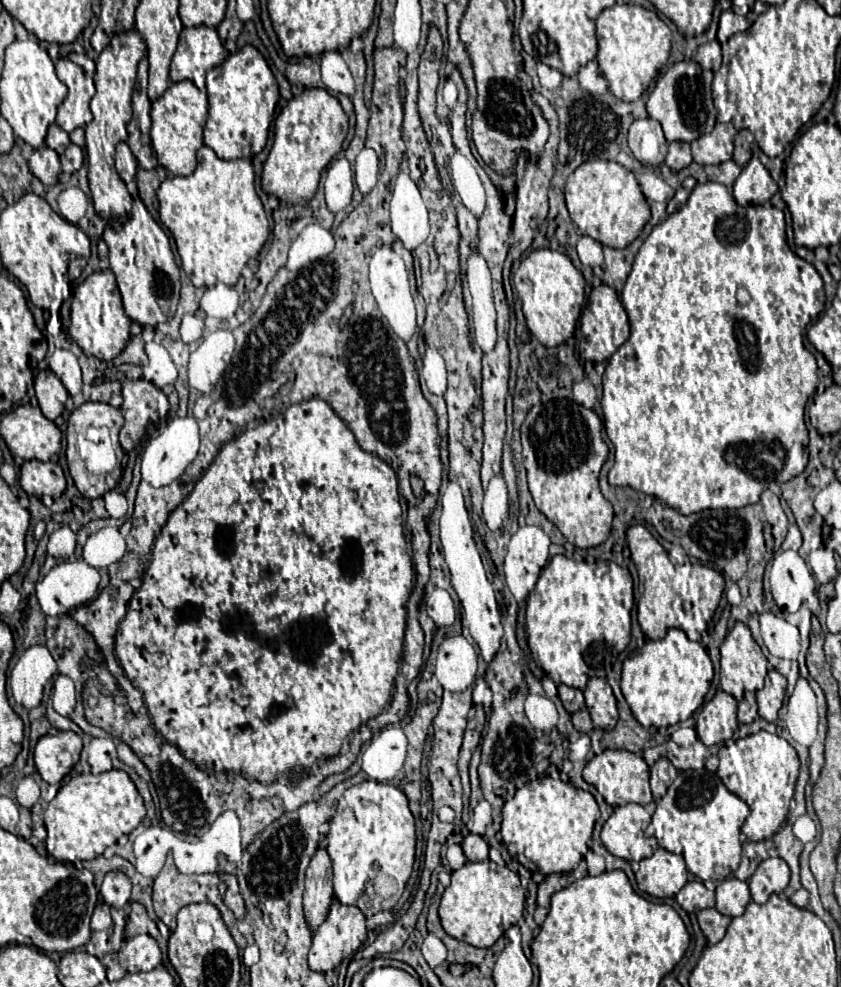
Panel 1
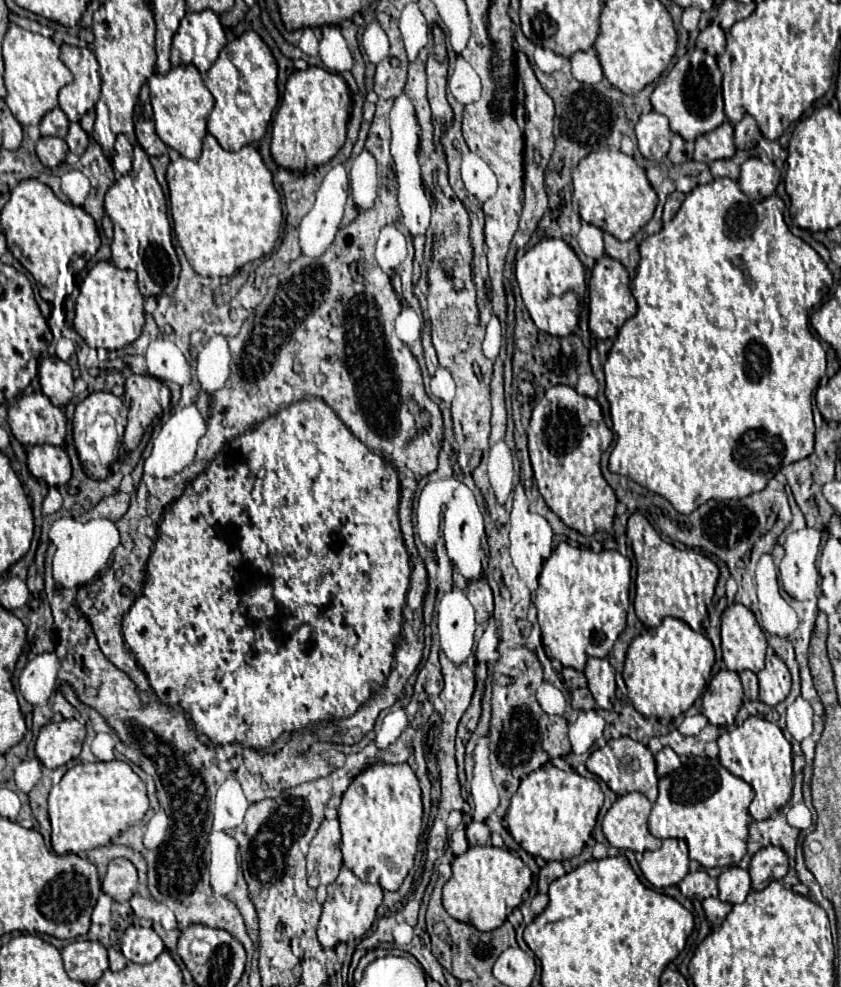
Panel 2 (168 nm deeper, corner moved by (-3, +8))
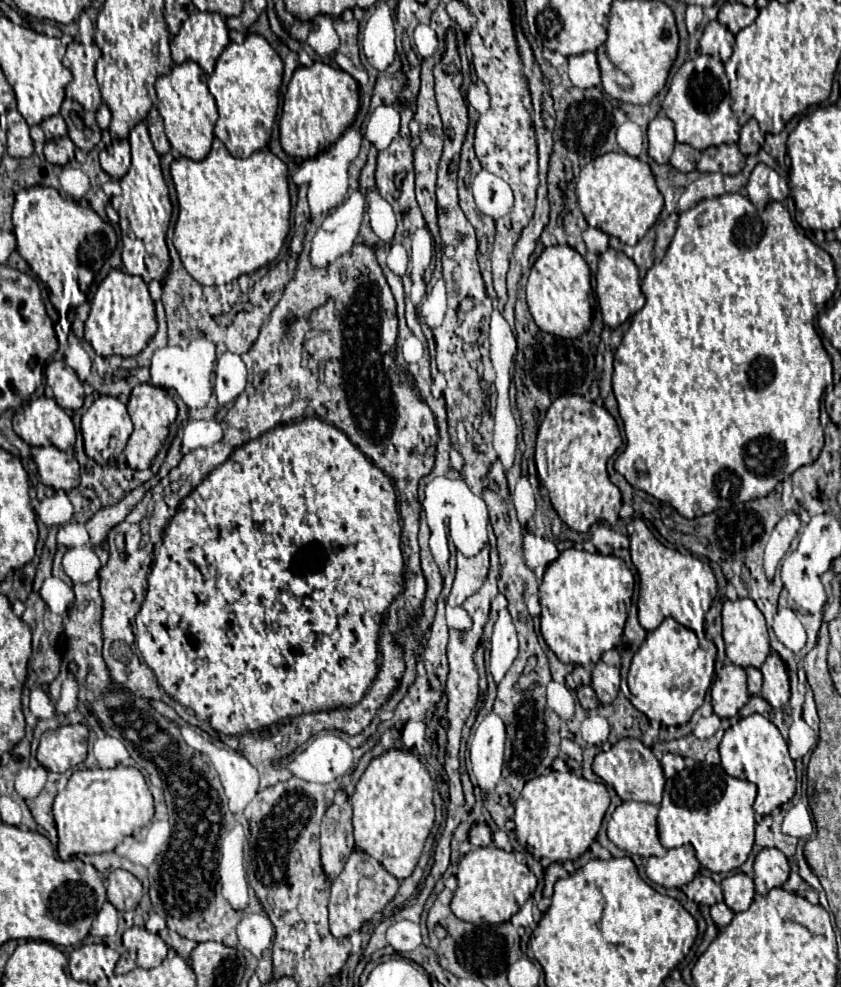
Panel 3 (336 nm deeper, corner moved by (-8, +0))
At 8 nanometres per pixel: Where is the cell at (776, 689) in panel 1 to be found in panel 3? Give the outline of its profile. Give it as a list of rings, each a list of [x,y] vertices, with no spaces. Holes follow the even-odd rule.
[[[772,652],[766,662],[762,664],[762,674],[764,674],[764,686],[762,686],[762,698],[774,708],[782,708],[790,700],[790,682],[786,674],[786,666],[780,660],[776,652]]]

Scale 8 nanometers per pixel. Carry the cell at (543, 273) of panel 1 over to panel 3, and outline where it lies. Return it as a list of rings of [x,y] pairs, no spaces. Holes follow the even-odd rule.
[[[550,246],[534,262],[526,282],[526,302],[530,314],[542,332],[560,338],[580,338],[592,322],[590,306],[590,268],[586,260],[570,246]]]

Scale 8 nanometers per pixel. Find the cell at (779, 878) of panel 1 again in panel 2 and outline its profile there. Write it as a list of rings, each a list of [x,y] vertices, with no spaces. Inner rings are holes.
[[[765,846],[751,858],[749,864],[751,888],[763,890],[769,882],[781,880],[787,874],[787,870],[789,870],[787,854],[777,846]]]

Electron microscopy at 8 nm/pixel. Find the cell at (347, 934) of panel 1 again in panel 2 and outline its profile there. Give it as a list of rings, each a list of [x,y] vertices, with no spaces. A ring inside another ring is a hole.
[[[341,866],[337,880],[327,886],[327,900],[323,902],[323,914],[317,928],[321,946],[335,948],[339,942],[363,938],[371,930],[377,906],[381,902],[383,902],[383,888],[379,888],[379,884],[367,884],[359,880],[347,866]]]

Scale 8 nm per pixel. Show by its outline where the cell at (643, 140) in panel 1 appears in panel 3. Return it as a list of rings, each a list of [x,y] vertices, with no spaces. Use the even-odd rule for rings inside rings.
[[[662,112],[648,124],[648,156],[658,164],[668,164],[676,146],[674,122]]]

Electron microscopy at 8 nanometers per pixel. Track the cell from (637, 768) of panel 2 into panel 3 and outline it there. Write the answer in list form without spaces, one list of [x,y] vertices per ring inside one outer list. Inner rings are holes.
[[[624,738],[620,742],[616,742],[608,752],[598,754],[594,758],[592,770],[596,776],[600,776],[604,780],[604,784],[610,784],[622,800],[640,800],[640,802],[650,802],[656,806],[662,800],[664,774],[662,774],[660,762],[652,754],[652,750],[646,748],[636,738]]]

